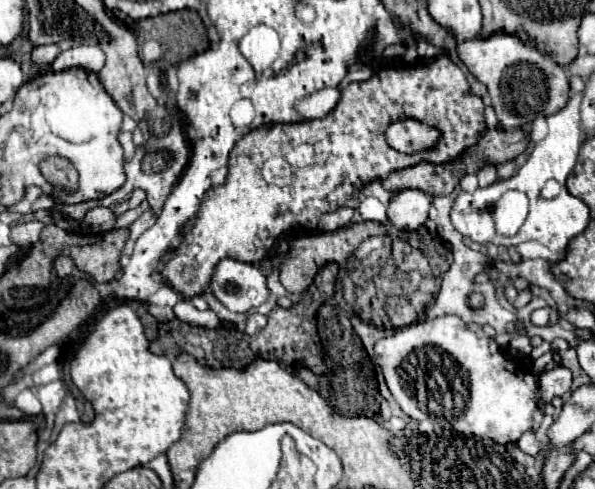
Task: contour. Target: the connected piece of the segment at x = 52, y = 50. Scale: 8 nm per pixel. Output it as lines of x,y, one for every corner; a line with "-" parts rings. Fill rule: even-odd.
39,45
39,47
33,49
31,59
33,59
39,67
49,67
59,53
61,53
61,49
59,49
57,45

